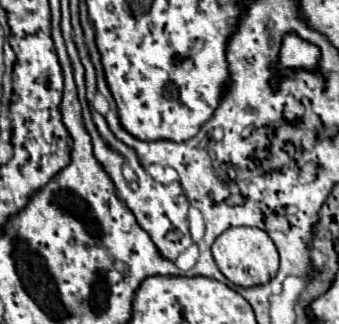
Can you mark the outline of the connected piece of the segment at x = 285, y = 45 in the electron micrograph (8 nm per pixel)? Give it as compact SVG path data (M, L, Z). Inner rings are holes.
M286 32L284 38L282 38L280 52L278 52L278 62L276 62L274 68L276 68L276 74L280 74L280 78L282 78L284 70L310 70L310 72L318 72L320 70L320 50L318 50L316 44L306 42L298 34Z

